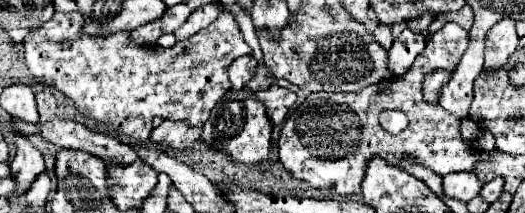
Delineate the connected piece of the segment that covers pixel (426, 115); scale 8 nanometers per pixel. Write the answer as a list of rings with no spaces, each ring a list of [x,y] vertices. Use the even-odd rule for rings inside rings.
[[[448,23],[444,29],[436,31],[426,39],[424,51],[416,57],[414,65],[408,69],[406,75],[388,79],[386,83],[364,87],[362,91],[354,93],[310,93],[304,103],[290,111],[290,117],[284,121],[280,139],[278,139],[278,153],[284,167],[296,177],[310,183],[316,189],[332,191],[336,195],[352,195],[358,193],[366,161],[374,155],[390,161],[390,165],[400,163],[404,155],[414,157],[420,165],[434,169],[438,175],[458,173],[458,171],[474,171],[478,161],[486,161],[486,155],[476,155],[470,145],[460,139],[460,121],[450,117],[446,109],[440,105],[430,105],[424,101],[422,95],[422,81],[426,73],[440,69],[440,67],[456,67],[460,57],[468,47],[468,31],[462,31],[458,25]],[[384,109],[400,109],[410,117],[408,129],[400,135],[386,133],[380,123],[378,115]],[[308,113],[316,113],[316,117],[324,117],[330,129],[330,117],[340,123],[340,131],[330,133],[310,133],[308,131]]]

